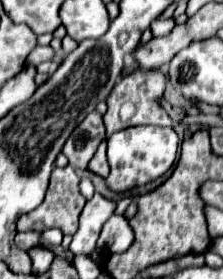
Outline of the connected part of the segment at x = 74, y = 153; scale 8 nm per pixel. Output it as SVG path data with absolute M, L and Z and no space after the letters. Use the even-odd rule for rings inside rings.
M93 111L77 125L77 129L69 135L63 147L63 153L69 157L69 165L85 169L103 139L105 139L103 119L97 111Z

